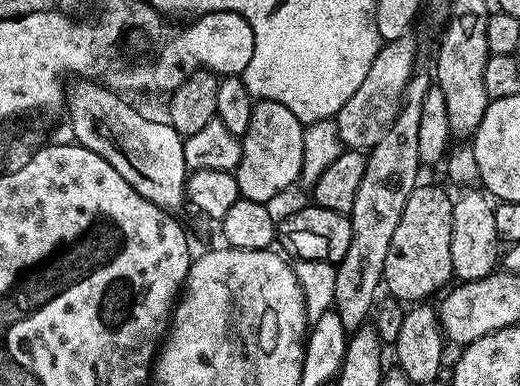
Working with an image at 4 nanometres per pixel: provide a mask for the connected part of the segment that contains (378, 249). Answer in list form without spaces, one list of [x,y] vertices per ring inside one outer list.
[[[422,72],[412,75],[406,85],[402,107],[398,109],[396,120],[366,154],[364,180],[360,180],[356,204],[352,204],[348,215],[352,224],[352,244],[348,244],[348,252],[344,252],[344,256],[336,263],[336,292],[332,310],[340,316],[348,332],[367,325],[371,317],[374,304],[384,286],[384,259],[388,256],[388,247],[392,244],[396,224],[400,224],[400,215],[404,212],[404,204],[408,204],[408,196],[412,196],[414,187],[419,185],[420,108],[431,85],[431,75],[430,78]]]

